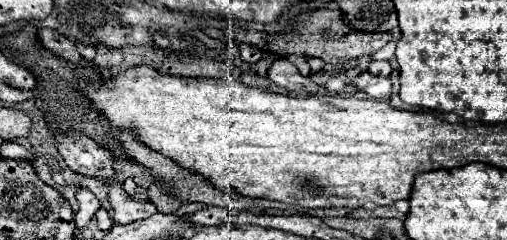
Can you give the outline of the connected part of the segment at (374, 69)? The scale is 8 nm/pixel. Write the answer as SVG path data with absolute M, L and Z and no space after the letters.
M372 61L372 63L368 65L368 71L374 73L374 75L378 75L378 77L390 77L392 67L390 67L388 61Z

